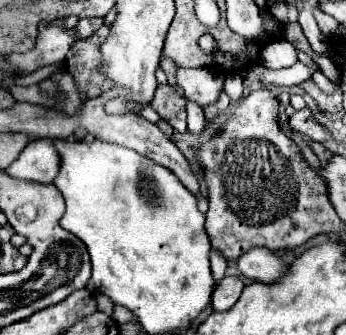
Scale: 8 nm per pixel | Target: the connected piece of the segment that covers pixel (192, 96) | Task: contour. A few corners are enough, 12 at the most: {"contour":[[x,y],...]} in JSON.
{"contour":[[179,68],[183,96],[205,108],[219,98],[225,74]]}

